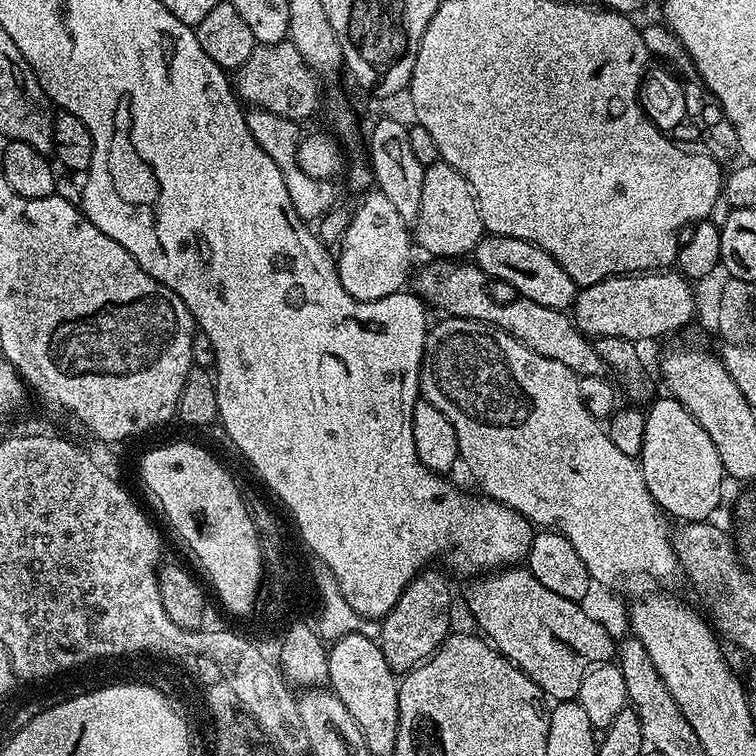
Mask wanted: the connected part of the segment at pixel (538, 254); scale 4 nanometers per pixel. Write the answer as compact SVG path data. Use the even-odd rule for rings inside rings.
M486 234L478 242L474 253L474 263L484 275L493 281L501 280L512 288L517 288L519 295L530 302L538 302L538 306L550 306L561 310L571 309L576 303L578 285L538 246L526 242L522 238L510 238L509 236L494 236Z

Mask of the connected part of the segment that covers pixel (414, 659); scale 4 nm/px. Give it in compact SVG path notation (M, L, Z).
M428 566L416 573L380 625L380 649L386 662L397 674L407 674L429 660L453 627L452 616L448 613L448 607L452 604L452 588L447 578L434 569Z

